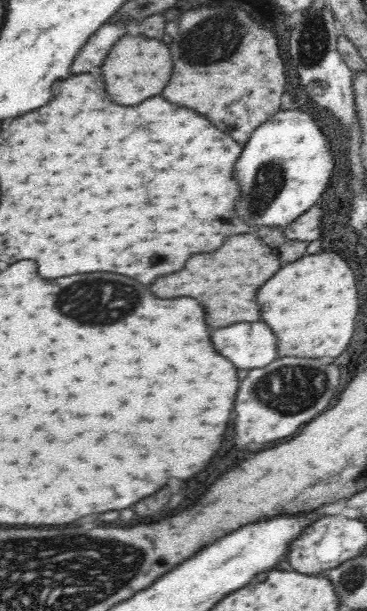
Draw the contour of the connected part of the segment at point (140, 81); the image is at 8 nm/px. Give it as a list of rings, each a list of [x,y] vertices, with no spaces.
[[[136,31],[124,34],[120,38],[112,52],[106,56],[106,62],[102,66],[106,90],[110,92],[110,98],[122,106],[134,106],[154,94],[160,94],[160,90],[170,78],[170,72],[172,58],[168,46],[160,40],[148,38]]]

